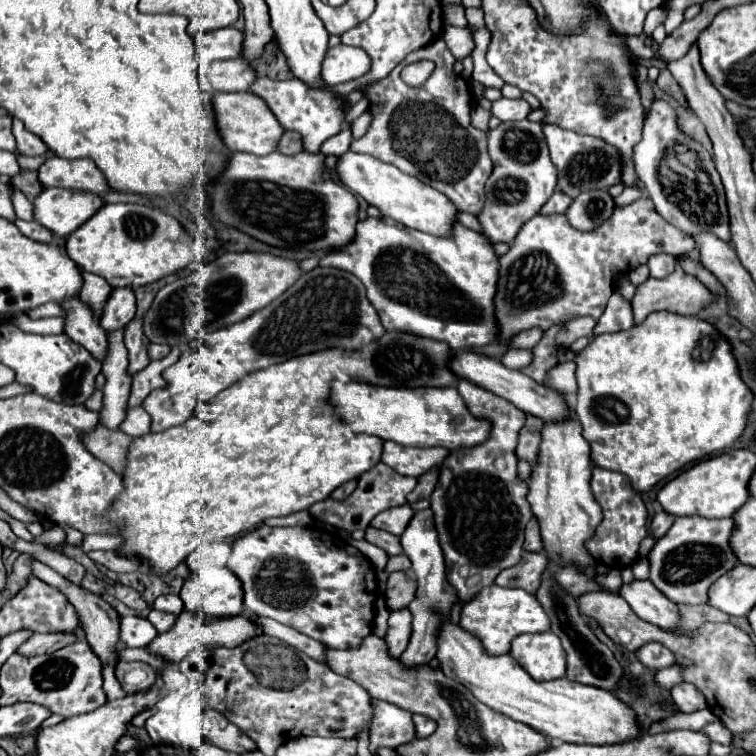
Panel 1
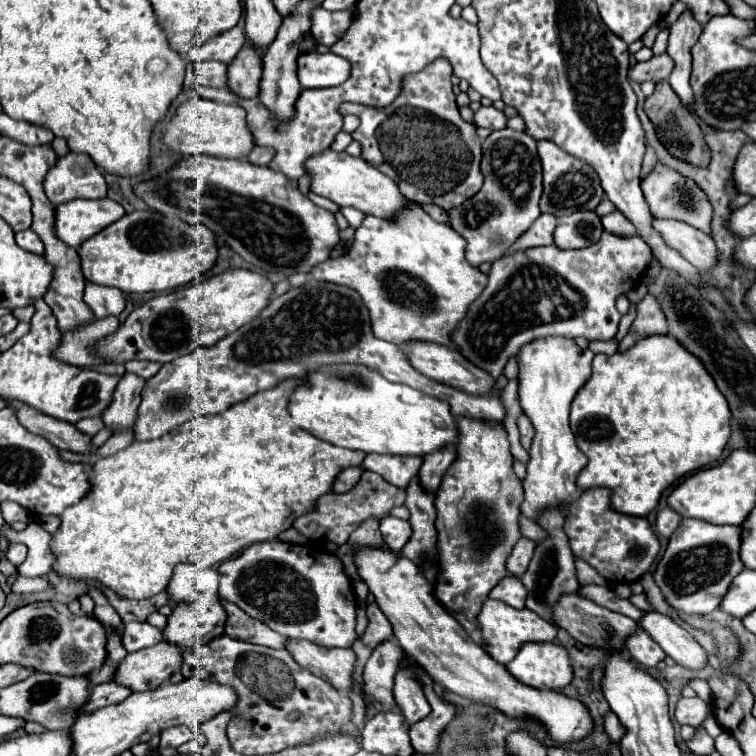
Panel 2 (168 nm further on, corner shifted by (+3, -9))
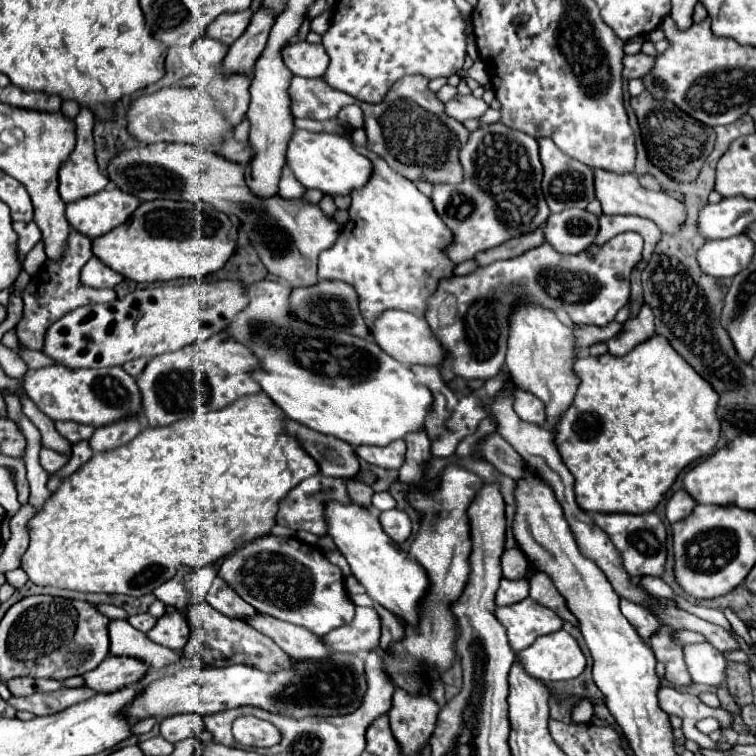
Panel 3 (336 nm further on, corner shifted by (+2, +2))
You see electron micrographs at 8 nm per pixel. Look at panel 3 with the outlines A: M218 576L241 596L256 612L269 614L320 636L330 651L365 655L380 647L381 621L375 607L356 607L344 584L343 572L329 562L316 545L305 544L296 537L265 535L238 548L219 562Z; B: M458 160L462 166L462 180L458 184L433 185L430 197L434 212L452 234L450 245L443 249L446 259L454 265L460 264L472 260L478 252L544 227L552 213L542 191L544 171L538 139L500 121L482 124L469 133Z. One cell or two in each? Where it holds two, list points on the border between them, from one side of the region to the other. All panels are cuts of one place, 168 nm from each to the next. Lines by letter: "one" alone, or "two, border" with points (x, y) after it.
A: two, border (356, 607), (355, 613), (348, 623), (340, 625), (321, 637)
B: one

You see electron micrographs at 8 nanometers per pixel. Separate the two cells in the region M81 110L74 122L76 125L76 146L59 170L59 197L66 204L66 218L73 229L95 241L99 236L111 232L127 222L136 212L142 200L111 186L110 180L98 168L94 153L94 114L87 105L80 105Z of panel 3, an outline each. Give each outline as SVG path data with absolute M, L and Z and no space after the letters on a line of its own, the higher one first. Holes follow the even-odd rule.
M80 105L80 107L81 110L74 120L76 125L76 146L69 159L61 165L59 170L59 197L65 204L70 204L81 198L97 194L97 192L101 192L101 190L111 186L110 180L100 171L95 161L93 138L94 114L87 105Z
M114 186L66 204L66 218L73 229L95 241L127 222L142 200Z

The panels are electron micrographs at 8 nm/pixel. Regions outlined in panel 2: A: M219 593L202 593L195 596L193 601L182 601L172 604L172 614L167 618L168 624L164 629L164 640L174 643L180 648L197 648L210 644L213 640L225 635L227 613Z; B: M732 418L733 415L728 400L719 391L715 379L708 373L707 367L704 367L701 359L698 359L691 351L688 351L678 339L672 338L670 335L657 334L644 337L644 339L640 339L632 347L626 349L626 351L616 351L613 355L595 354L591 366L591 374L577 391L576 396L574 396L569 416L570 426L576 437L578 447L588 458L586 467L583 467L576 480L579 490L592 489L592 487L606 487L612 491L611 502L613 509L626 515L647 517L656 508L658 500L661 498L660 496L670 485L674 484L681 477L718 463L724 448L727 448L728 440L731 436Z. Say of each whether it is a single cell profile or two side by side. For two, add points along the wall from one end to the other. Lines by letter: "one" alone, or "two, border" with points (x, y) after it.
A: one
B: one

